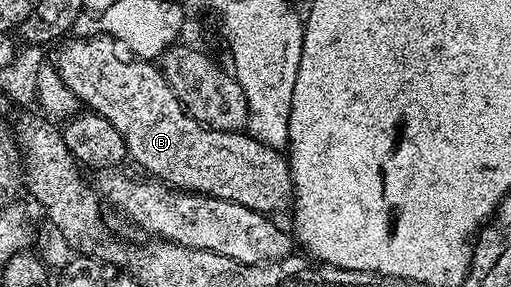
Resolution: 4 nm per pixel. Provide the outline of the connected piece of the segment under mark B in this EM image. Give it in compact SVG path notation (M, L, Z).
M94 34L91 36L83 36L84 38L76 38L73 42L65 41L64 47L60 50L60 55L56 58L54 69L60 75L60 79L66 84L66 88L70 88L70 92L75 94L81 103L84 102L89 111L100 114L110 122L118 130L120 136L125 140L125 146L128 149L127 157L144 170L149 170L153 179L159 180L180 192L191 192L194 194L206 194L209 198L217 198L218 200L226 200L234 204L242 204L251 210L257 210L260 214L271 215L272 210L276 210L284 201L293 197L292 188L292 171L288 164L288 159L283 153L274 148L270 148L266 144L262 144L258 140L254 140L247 132L222 132L221 130L212 130L208 126L204 126L200 122L195 122L189 114L184 113L184 106L176 99L174 92L168 86L167 80L164 78L164 72L160 69L155 61L138 58L133 55L132 49L126 45L124 39L114 38L111 34Z

